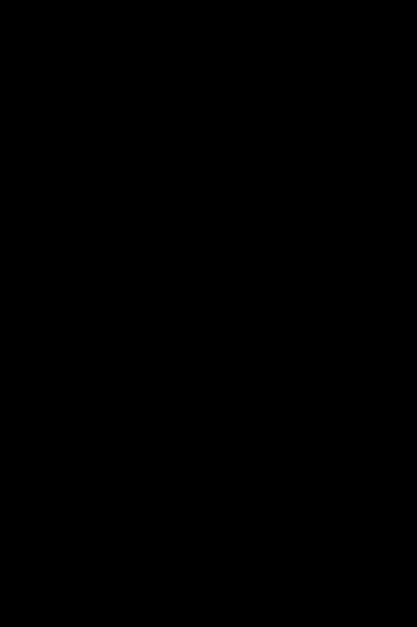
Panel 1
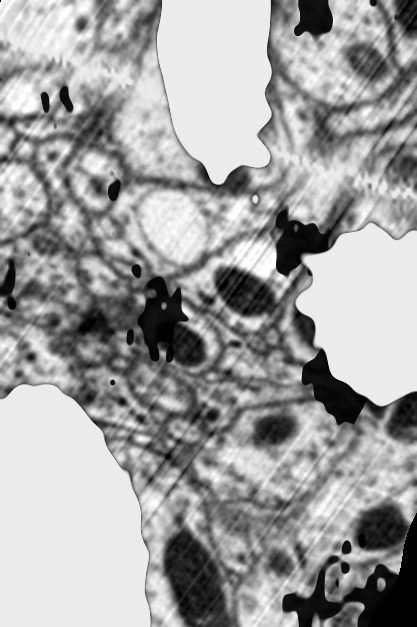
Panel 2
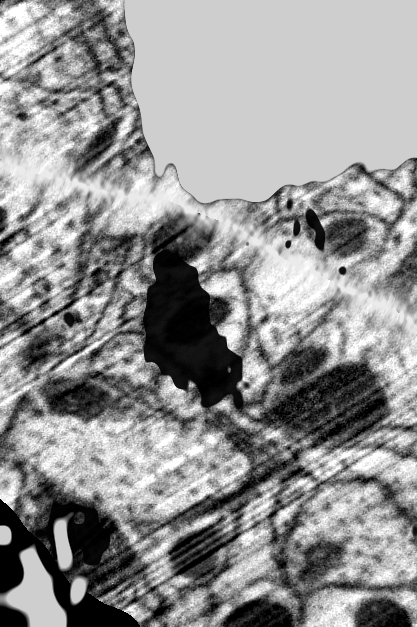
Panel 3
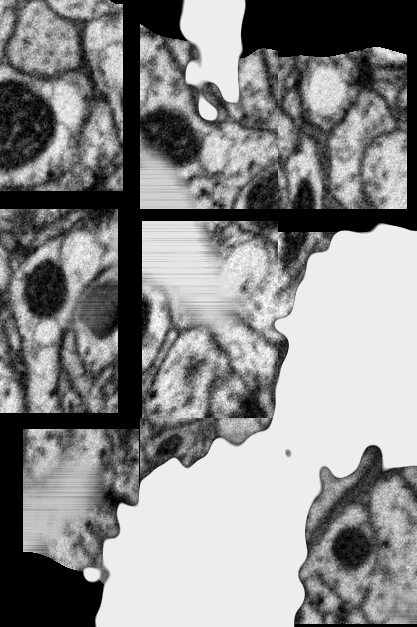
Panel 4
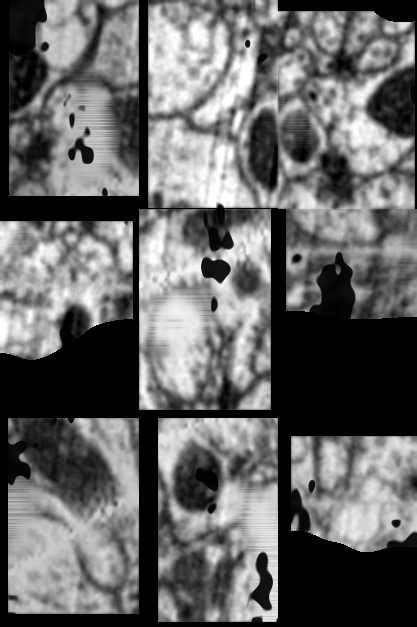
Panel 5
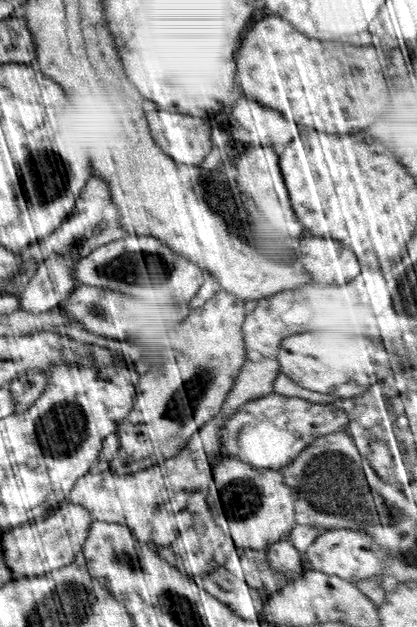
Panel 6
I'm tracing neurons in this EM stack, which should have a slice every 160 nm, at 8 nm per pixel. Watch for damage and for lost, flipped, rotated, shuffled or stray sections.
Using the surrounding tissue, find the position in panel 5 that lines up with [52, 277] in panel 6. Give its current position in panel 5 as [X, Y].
[270, 81]

